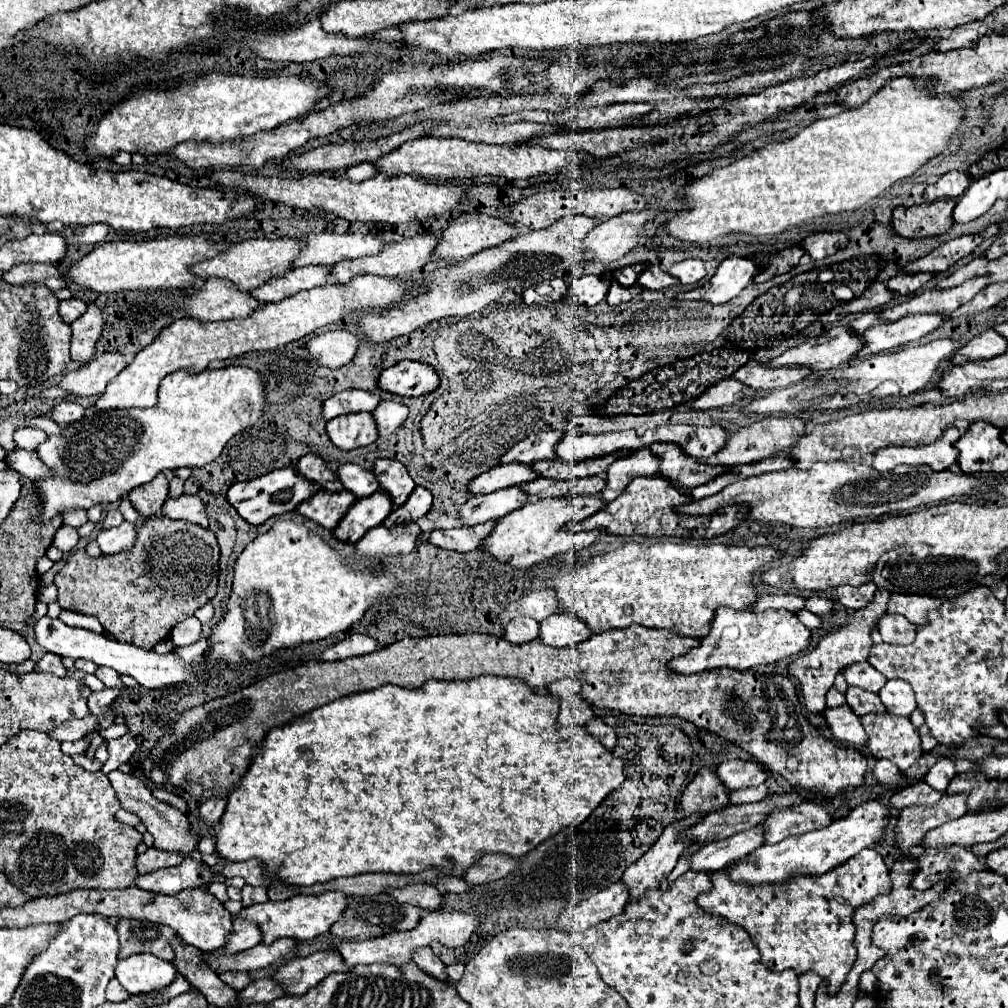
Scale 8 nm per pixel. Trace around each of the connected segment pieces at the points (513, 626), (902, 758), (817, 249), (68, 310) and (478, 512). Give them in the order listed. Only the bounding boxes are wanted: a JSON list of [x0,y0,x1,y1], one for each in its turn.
[[504,616,540,644],[860,714,922,770],[802,232,848,260],[60,298,86,324],[460,486,528,526]]

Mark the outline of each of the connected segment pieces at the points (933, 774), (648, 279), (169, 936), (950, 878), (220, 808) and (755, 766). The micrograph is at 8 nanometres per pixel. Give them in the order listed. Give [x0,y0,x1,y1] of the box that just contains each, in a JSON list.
[[924,756,956,792],[638,266,676,290],[118,920,180,962],[912,846,984,890],[200,798,226,828],[716,760,766,790]]

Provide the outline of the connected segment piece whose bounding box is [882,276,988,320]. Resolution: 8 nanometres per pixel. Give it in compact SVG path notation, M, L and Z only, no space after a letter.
M976 276L976 278L968 278L964 284L954 286L954 288L924 290L922 294L906 300L902 304L896 304L892 308L882 310L882 316L886 316L888 320L896 320L896 318L902 318L902 316L912 314L912 312L942 312L942 314L950 314L958 306L962 306L968 300L972 300L974 294L978 294L986 286L988 286L988 276Z

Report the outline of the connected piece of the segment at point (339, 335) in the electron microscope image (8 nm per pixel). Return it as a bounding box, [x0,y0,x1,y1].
[306,330,358,368]

